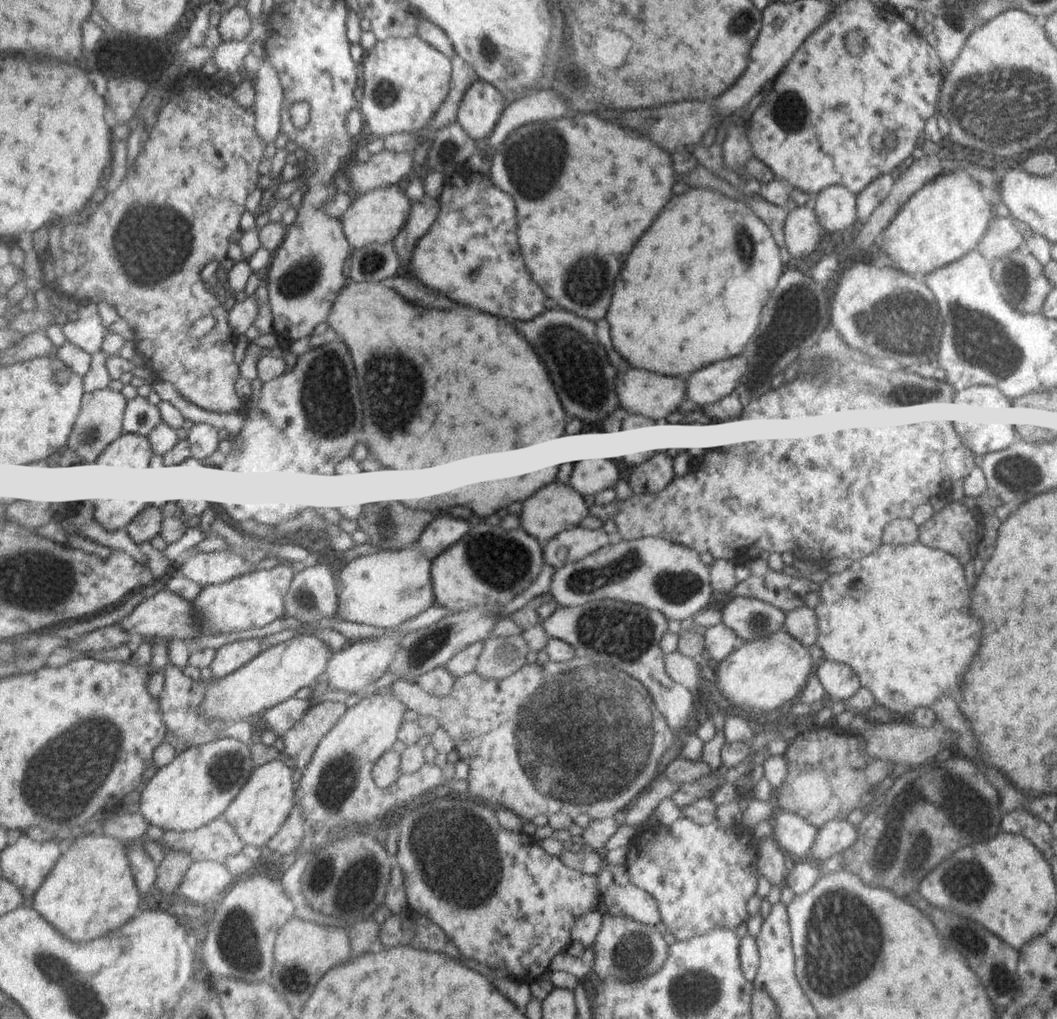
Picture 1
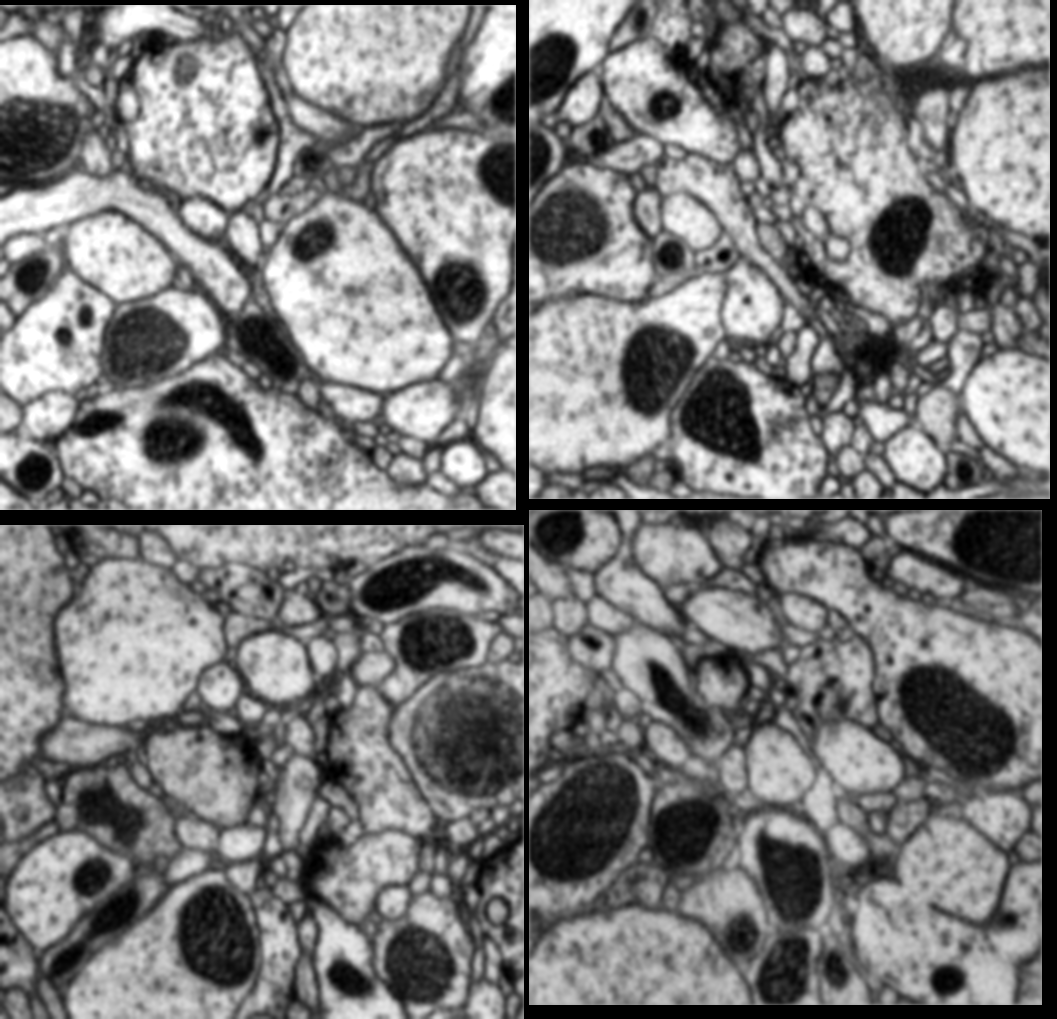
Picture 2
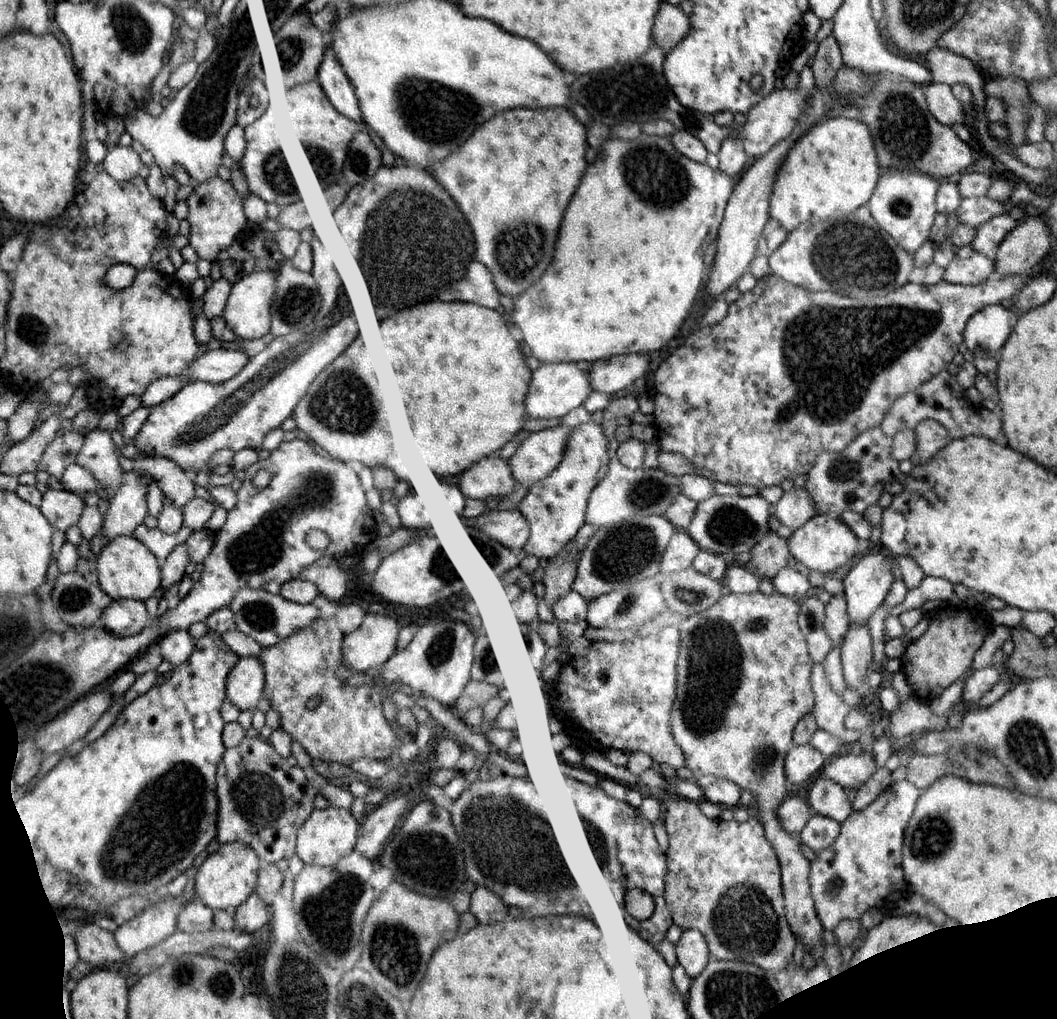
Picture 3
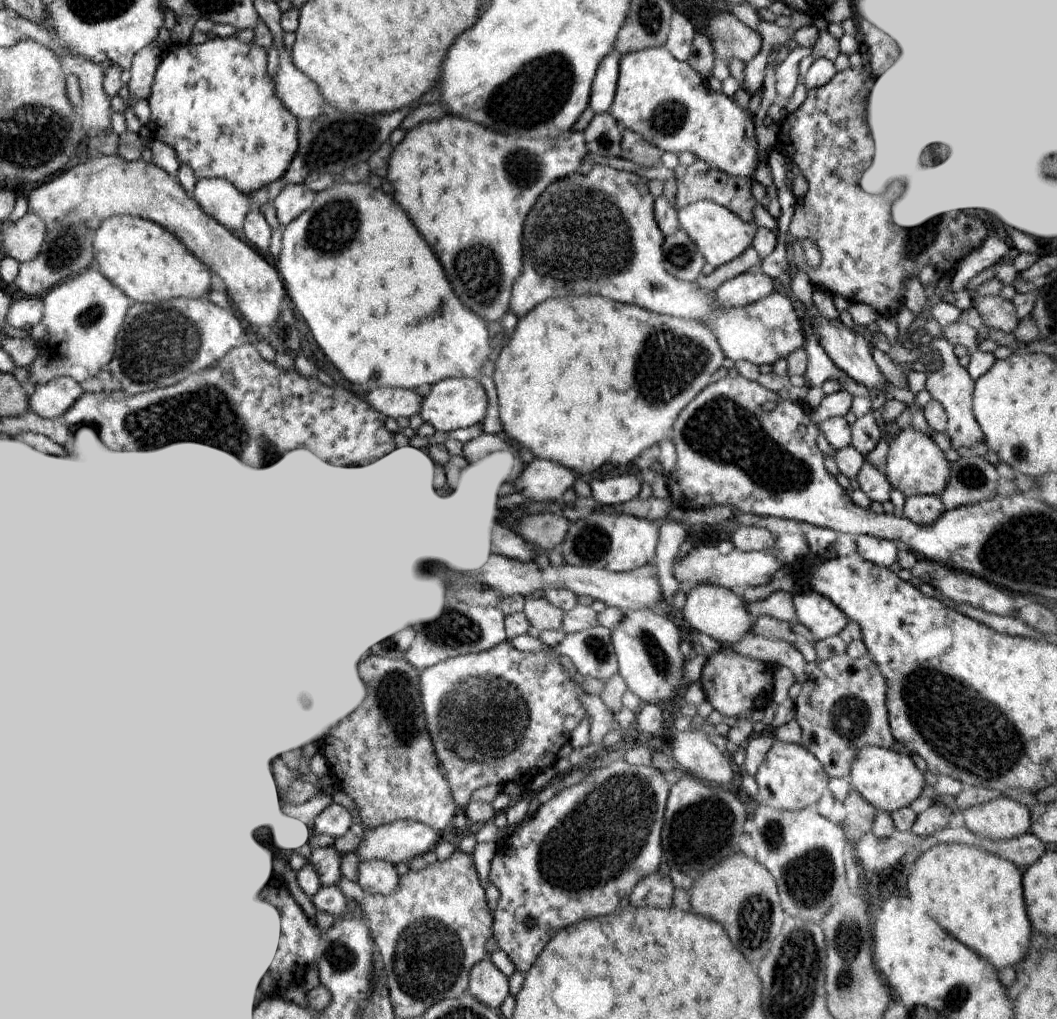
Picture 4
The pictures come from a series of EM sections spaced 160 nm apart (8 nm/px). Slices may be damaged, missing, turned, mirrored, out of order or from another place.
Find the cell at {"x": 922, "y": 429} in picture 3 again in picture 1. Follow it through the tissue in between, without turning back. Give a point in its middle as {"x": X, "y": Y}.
{"x": 952, "y": 530}

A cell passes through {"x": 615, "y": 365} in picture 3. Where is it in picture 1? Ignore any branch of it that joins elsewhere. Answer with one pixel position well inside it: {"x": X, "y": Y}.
{"x": 707, "y": 386}

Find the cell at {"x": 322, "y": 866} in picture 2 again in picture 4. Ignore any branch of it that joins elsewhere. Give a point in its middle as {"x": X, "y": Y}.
{"x": 400, "y": 842}

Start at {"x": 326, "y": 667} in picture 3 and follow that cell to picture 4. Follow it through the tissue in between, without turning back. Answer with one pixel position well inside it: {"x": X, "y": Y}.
{"x": 732, "y": 684}

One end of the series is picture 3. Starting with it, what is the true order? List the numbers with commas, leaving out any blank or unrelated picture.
3, 4, 2, 1

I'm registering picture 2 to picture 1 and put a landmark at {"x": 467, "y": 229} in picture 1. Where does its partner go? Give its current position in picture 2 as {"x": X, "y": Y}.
{"x": 580, "y": 233}

